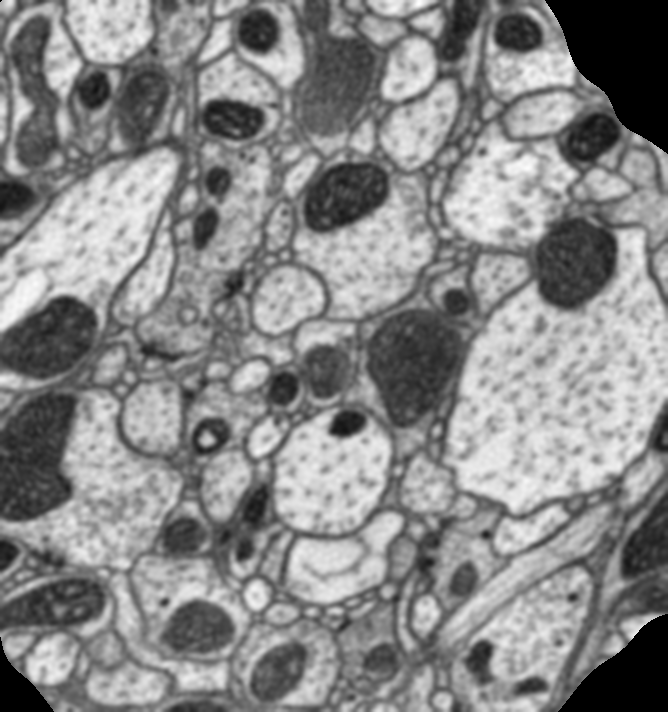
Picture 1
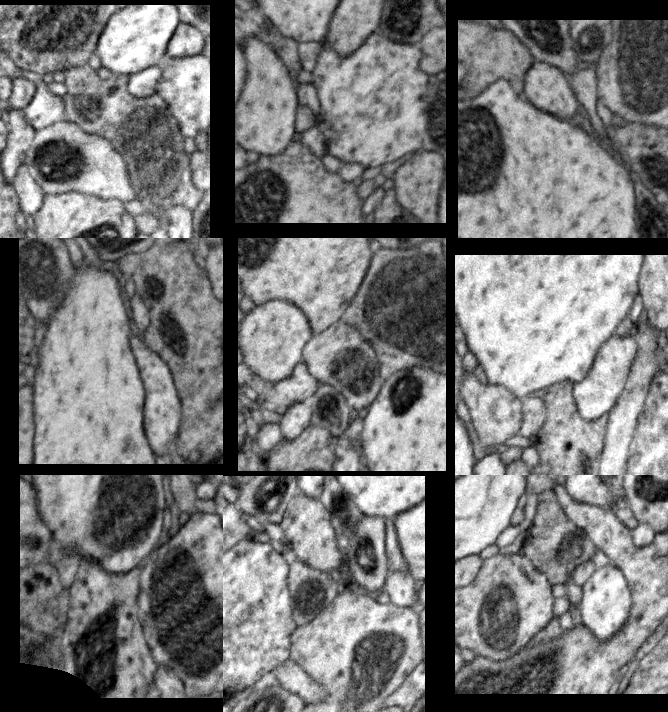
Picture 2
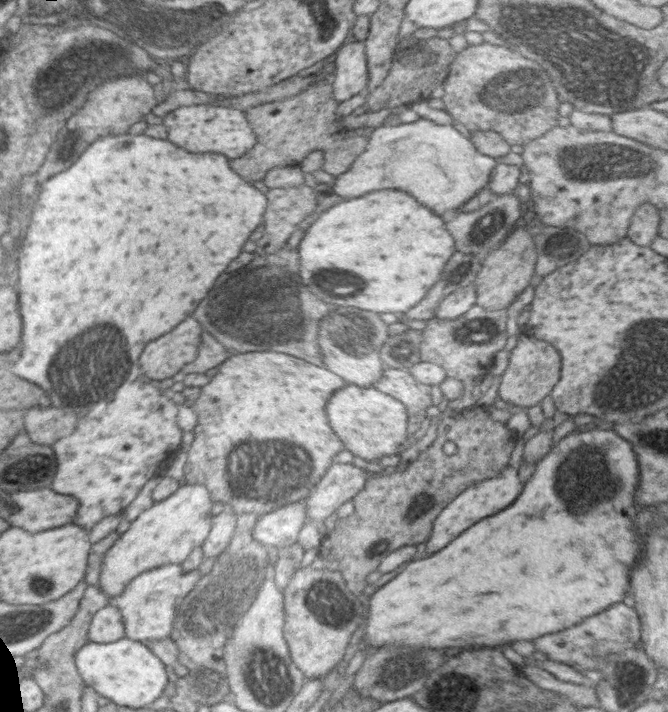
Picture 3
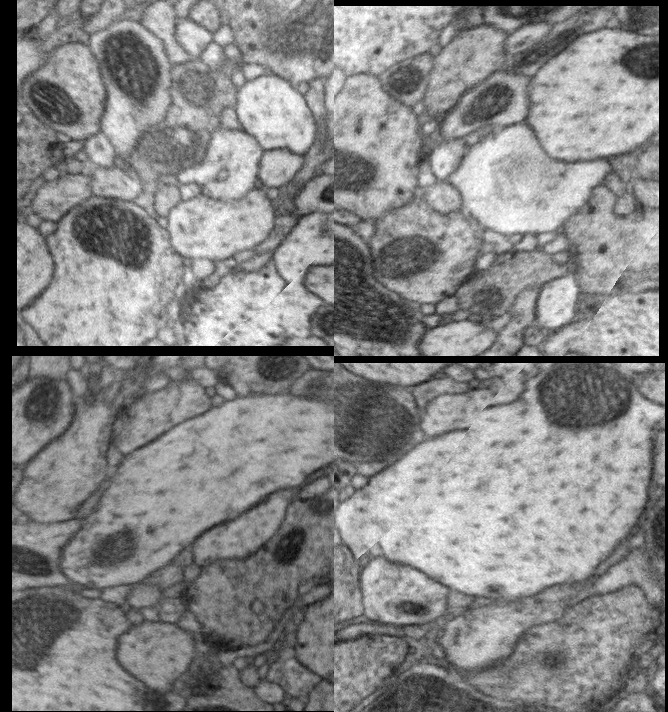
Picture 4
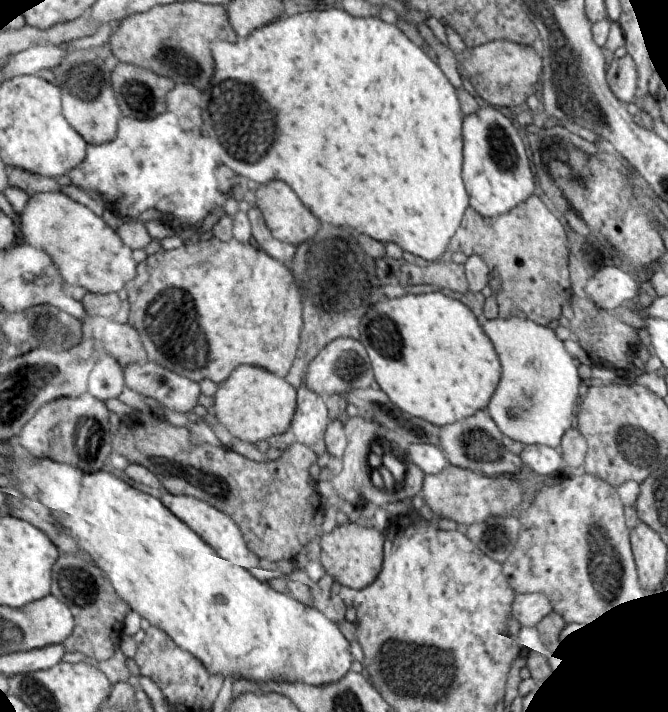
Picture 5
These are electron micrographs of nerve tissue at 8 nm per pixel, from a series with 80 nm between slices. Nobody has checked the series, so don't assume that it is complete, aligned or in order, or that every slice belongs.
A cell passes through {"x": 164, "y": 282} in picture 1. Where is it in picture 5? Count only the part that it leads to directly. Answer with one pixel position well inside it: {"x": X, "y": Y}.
{"x": 217, "y": 528}

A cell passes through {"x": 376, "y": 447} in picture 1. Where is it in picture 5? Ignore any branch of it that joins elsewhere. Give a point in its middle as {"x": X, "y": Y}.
{"x": 431, "y": 355}

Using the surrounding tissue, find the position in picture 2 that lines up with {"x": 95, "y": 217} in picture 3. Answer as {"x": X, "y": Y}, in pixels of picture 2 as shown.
{"x": 582, "y": 222}

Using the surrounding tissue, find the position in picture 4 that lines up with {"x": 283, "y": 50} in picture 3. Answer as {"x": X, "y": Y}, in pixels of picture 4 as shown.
{"x": 644, "y": 317}

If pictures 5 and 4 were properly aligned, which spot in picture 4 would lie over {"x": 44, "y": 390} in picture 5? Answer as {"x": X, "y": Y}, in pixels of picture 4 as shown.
{"x": 117, "y": 101}

